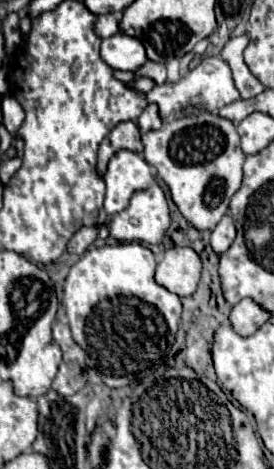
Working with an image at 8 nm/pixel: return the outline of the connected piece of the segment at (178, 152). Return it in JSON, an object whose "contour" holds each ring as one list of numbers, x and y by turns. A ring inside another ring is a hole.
{"contour":[[203,111,203,113,167,121,163,123,161,129,143,133,141,141,145,145,145,151,143,151,145,161,153,165,157,169,157,175,169,185,171,197,179,207,179,211,183,213,183,217,197,229,209,229,209,231,215,229,219,219,227,213,229,201,233,193,241,187,241,179,243,179,245,153,241,151,241,145,239,145,237,127,227,119,219,119,217,115]]}

